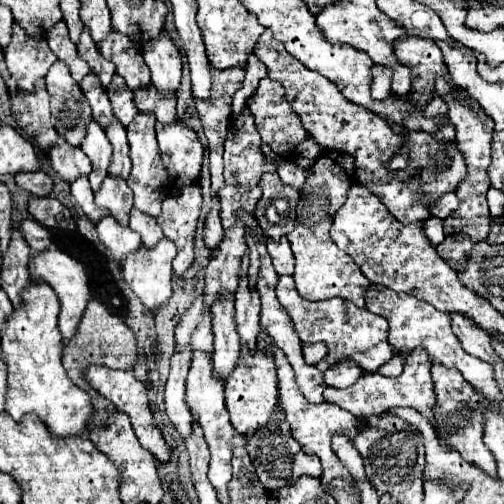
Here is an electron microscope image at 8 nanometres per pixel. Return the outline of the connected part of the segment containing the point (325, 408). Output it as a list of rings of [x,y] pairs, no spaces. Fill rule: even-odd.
[[[271,348],[273,352],[273,358],[275,358],[275,364],[277,364],[277,376],[279,376],[279,402],[285,410],[285,416],[291,424],[291,434],[293,438],[303,446],[303,450],[307,454],[315,454],[319,456],[321,464],[323,464],[323,476],[321,476],[321,482],[327,486],[329,480],[335,480],[335,478],[345,478],[345,480],[351,480],[353,484],[353,478],[351,474],[345,470],[345,466],[341,466],[339,458],[335,456],[335,452],[331,450],[331,436],[333,434],[345,434],[347,438],[355,438],[359,428],[357,428],[357,418],[353,414],[349,414],[347,410],[341,410],[339,406],[333,406],[333,404],[311,404],[307,402],[307,398],[301,394],[301,390],[297,388],[297,382],[295,382],[295,374],[293,374],[293,368],[289,366],[285,354],[277,348]]]

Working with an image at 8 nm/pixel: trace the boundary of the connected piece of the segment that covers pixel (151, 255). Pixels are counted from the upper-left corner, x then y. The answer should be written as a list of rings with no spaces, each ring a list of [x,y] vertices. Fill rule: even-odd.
[[[161,238],[157,246],[141,246],[123,262],[125,282],[149,310],[157,310],[171,296],[171,262],[175,252],[175,244],[169,238]]]

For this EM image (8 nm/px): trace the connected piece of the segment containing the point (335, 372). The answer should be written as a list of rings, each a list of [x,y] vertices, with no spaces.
[[[341,362],[325,372],[325,384],[335,388],[345,388],[351,386],[359,376],[361,376],[361,368],[355,368],[349,362]]]

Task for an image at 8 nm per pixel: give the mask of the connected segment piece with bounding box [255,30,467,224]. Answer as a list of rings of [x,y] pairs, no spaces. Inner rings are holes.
[[[265,30],[255,46],[255,56],[265,62],[269,70],[269,78],[275,82],[281,82],[285,88],[287,102],[293,106],[293,110],[299,114],[301,122],[305,124],[305,130],[315,136],[315,140],[325,148],[325,150],[339,150],[347,152],[355,158],[357,166],[357,180],[367,186],[381,202],[387,206],[387,210],[403,224],[415,224],[427,220],[423,216],[423,208],[427,204],[435,202],[441,194],[447,194],[457,188],[459,180],[467,176],[465,160],[457,152],[455,144],[451,144],[449,150],[449,160],[451,168],[443,168],[441,172],[433,172],[431,168],[431,158],[439,156],[441,144],[433,140],[431,134],[425,132],[405,132],[405,134],[395,134],[389,124],[379,116],[373,114],[371,110],[365,110],[353,102],[349,102],[333,82],[327,78],[321,78],[321,74],[305,68],[297,58],[285,52],[281,42],[275,42],[269,30]],[[409,146],[411,156],[409,156],[409,166],[405,170],[389,172],[385,164],[389,158],[401,148]]]

